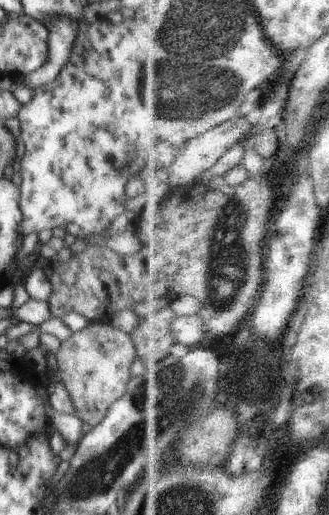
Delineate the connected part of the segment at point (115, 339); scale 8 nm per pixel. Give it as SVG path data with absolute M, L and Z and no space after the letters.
M95 322L79 332L72 332L65 341L61 341L61 348L56 354L56 358L58 374L71 398L76 411L75 416L83 421L83 424L86 423L92 427L102 422L107 410L127 392L127 385L138 368L138 357L133 338L122 330L114 328L111 323L101 324L101 322Z

